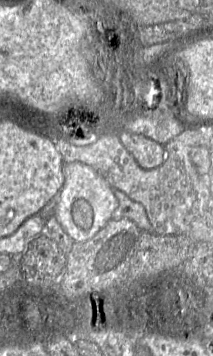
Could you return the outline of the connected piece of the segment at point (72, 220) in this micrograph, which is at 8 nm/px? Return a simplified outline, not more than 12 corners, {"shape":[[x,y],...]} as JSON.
{"shape":[[64,163],[54,216],[74,243],[94,237],[118,201],[84,163]]}

